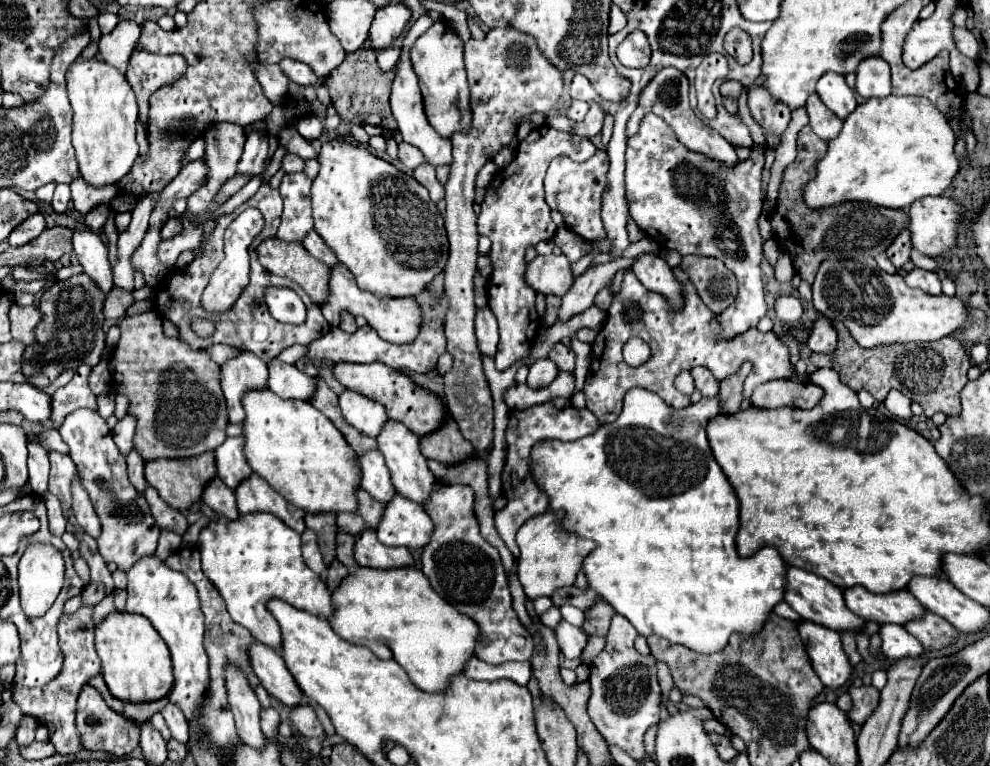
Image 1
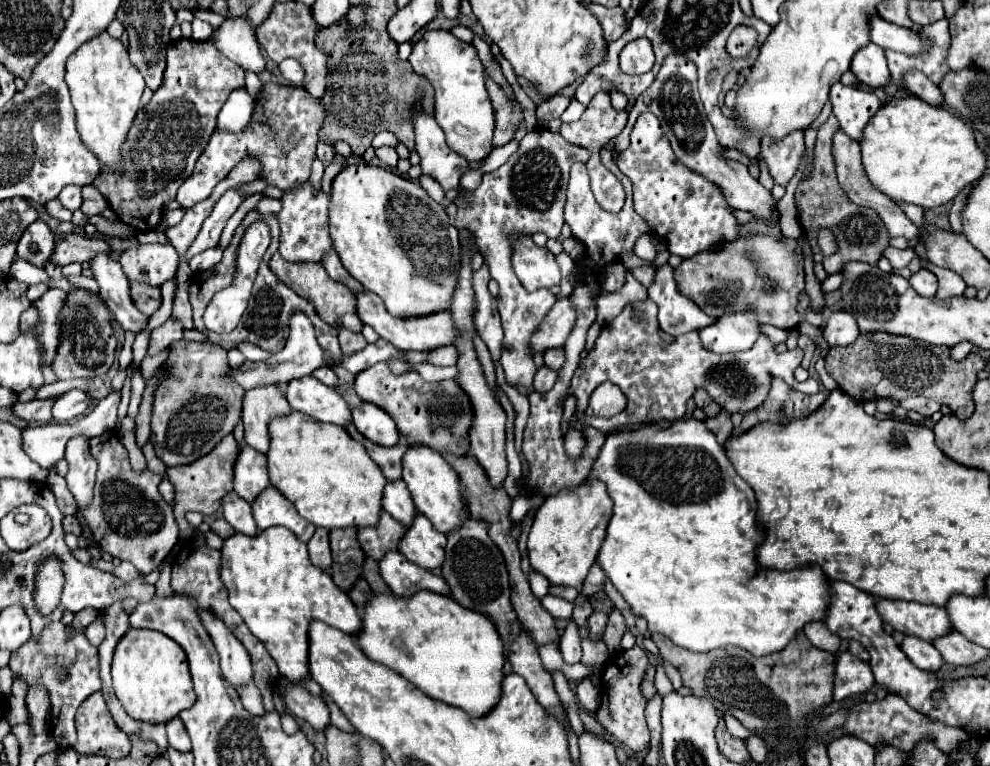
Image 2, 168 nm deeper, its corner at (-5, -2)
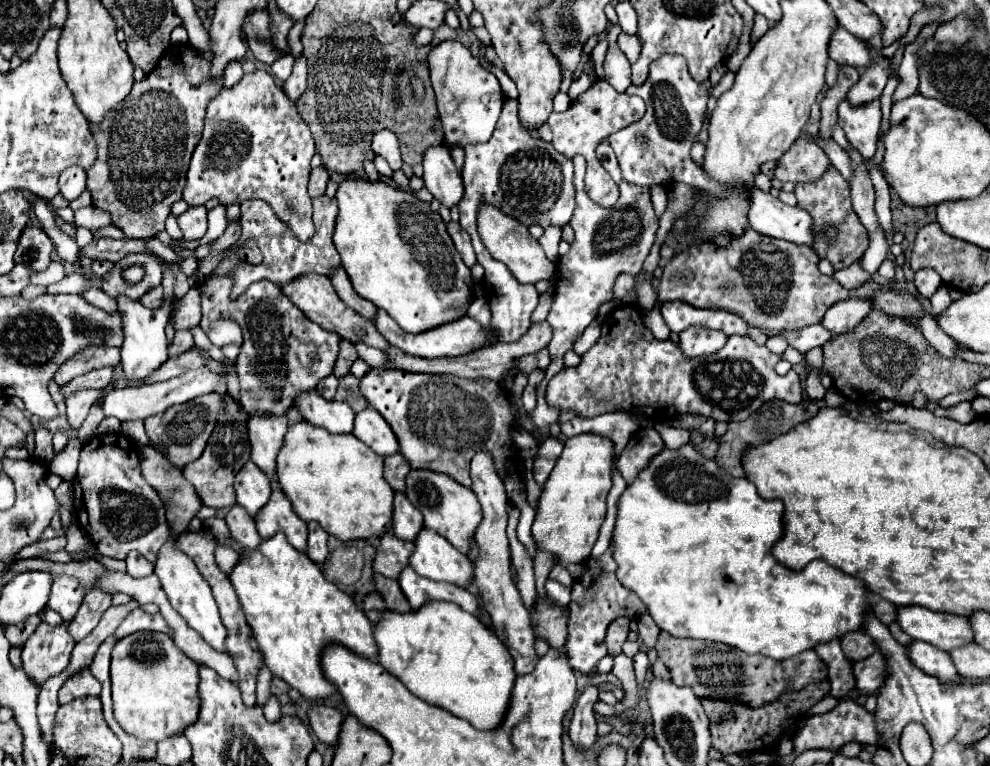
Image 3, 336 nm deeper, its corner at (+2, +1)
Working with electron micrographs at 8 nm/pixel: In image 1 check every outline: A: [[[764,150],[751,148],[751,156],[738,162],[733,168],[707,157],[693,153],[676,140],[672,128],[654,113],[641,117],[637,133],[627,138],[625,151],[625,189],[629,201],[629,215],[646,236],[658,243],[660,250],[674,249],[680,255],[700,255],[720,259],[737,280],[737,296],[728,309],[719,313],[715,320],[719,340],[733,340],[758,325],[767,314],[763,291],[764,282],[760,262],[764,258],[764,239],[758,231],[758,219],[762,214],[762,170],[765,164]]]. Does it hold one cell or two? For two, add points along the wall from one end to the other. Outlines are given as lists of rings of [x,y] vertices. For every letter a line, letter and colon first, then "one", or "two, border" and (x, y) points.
A: one

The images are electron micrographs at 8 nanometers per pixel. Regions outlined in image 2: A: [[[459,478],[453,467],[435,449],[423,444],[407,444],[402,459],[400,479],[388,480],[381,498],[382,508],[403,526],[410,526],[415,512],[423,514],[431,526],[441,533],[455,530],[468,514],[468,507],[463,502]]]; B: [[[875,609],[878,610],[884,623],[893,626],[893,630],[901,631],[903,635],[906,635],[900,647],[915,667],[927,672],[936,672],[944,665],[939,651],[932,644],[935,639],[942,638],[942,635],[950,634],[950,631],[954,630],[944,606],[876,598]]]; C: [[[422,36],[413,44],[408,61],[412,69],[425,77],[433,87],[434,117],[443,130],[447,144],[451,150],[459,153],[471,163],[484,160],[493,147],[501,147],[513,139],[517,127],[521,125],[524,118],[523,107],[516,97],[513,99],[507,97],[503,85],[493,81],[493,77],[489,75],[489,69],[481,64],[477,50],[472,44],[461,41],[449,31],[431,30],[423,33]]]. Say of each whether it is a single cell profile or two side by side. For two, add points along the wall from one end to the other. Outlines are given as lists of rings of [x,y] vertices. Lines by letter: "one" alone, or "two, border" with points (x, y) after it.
A: two, border (401, 478), (406, 485), (416, 511)
B: two, border (906, 636), (918, 636), (931, 642)
C: two, border (484, 67), (484, 87), (493, 111), (494, 126), (491, 137), (493, 146)

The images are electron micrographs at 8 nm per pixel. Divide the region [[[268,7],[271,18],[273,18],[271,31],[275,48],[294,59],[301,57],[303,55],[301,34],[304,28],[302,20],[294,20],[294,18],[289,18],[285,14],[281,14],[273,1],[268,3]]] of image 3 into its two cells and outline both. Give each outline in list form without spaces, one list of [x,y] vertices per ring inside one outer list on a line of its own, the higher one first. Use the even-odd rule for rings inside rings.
[[[273,1],[268,3],[268,7],[271,18],[273,18],[271,25],[273,44],[275,44],[276,49],[279,49],[279,52],[288,54],[289,45],[287,42],[287,36],[290,28],[292,28],[292,25],[295,24],[295,20],[294,18],[286,17],[285,14],[281,14]]]
[[[296,19],[295,24],[290,28],[287,36],[287,42],[289,45],[288,56],[296,59],[296,57],[301,57],[303,55],[303,45],[301,42],[301,34],[304,26],[302,25],[302,20]]]

